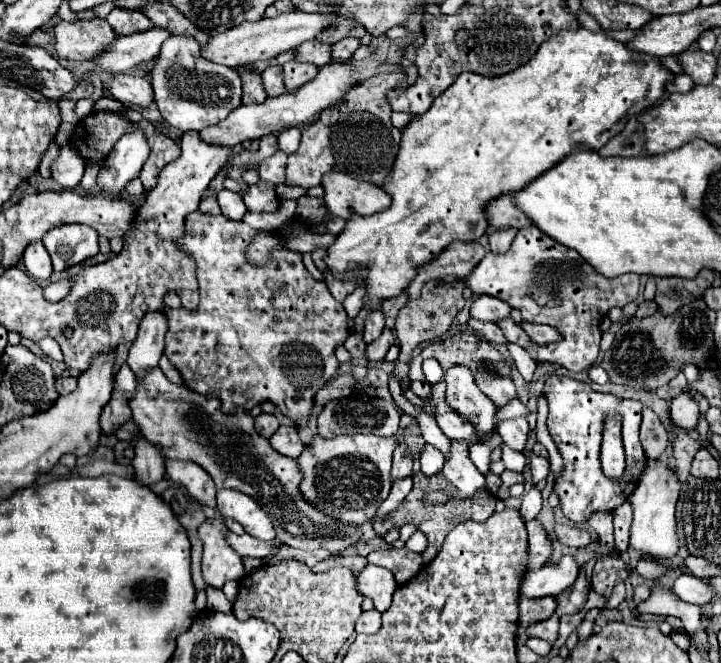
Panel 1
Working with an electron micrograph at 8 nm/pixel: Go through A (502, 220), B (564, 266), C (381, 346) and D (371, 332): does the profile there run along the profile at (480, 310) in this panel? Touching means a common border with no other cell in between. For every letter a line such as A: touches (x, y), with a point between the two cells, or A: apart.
A: apart
B: touches (496, 298)
C: apart
D: apart

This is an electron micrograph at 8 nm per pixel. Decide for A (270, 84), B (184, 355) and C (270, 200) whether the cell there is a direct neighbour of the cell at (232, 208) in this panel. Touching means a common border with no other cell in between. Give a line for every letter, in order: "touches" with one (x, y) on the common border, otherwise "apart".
A: apart
B: touches (230, 219)
C: touches (244, 203)

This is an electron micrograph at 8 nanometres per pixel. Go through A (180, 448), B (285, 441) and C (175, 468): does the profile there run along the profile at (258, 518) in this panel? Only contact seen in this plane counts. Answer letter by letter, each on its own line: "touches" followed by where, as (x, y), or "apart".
A: touches (258, 506)
B: apart
C: touches (215, 498)

